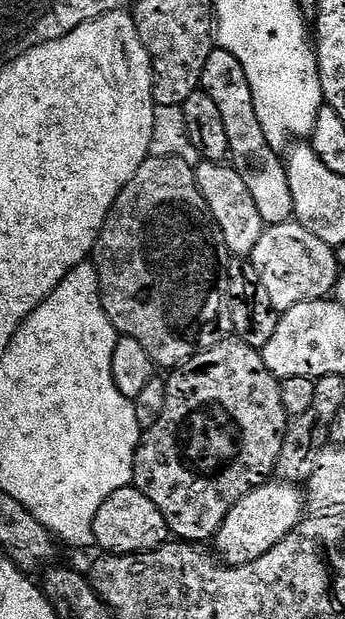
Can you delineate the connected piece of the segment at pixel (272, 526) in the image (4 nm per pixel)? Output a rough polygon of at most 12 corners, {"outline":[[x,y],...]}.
{"outline":[[269,480],[225,516],[228,565],[265,556],[303,521],[302,492]]}

